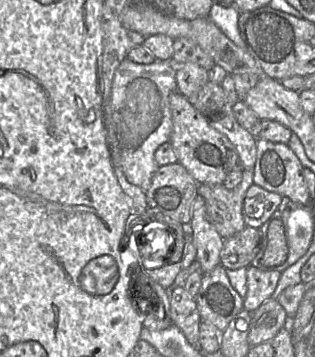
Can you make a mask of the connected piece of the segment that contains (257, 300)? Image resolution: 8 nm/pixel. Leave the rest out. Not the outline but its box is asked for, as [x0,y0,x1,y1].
[243,266,281,312]

